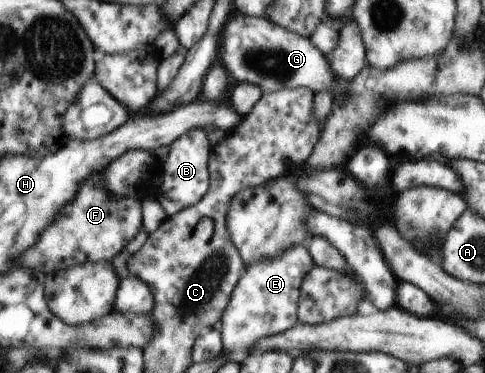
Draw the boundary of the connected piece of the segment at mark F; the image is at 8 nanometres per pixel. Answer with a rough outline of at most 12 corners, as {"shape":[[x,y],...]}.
{"shape":[[101,175],[19,265],[109,262],[143,230],[142,203],[113,199]]}

